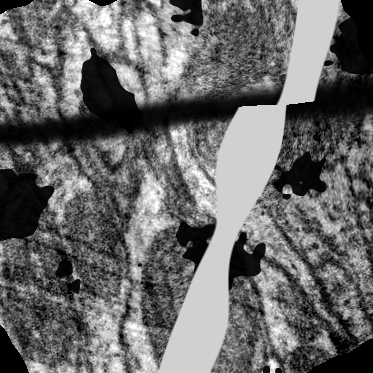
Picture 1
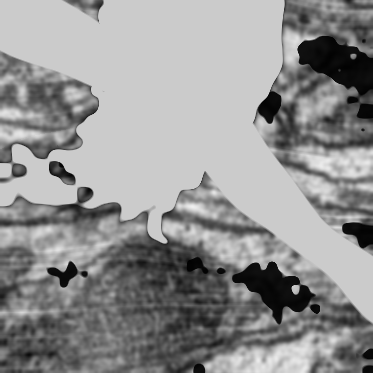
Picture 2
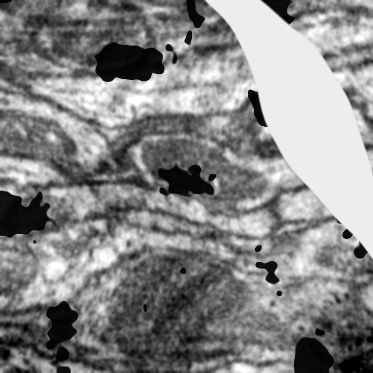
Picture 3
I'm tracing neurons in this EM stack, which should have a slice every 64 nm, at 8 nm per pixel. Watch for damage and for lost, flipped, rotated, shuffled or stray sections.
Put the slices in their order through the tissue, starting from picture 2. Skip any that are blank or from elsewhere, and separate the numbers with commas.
2, 3, 1

